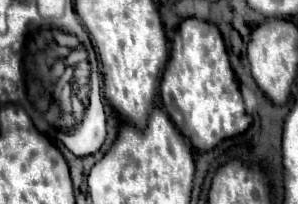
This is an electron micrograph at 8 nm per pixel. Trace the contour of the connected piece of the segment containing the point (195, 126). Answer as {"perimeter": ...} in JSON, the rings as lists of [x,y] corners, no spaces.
{"perimeter":[[[197,18],[183,20],[175,32],[171,58],[161,80],[161,100],[177,130],[189,138],[195,150],[211,150],[225,138],[243,134],[253,122],[245,110],[221,32],[215,24]]]}

